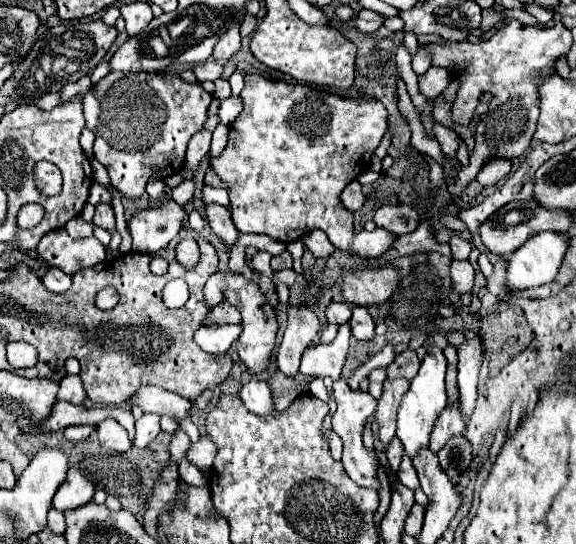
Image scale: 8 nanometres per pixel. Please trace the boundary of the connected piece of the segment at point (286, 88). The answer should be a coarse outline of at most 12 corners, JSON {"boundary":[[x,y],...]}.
{"boundary":[[244,76],[210,160],[236,228],[284,244],[324,230],[366,258],[342,190],[388,112],[366,96]]}

